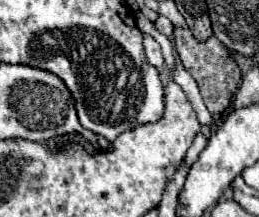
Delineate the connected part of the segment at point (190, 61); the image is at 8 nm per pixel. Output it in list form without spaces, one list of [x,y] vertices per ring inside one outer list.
[[[175,27],[173,29],[173,41],[175,41],[175,49],[177,55],[181,57],[183,67],[193,75],[193,79],[199,85],[201,97],[207,105],[207,109],[211,111],[211,115],[219,117],[231,103],[233,93],[237,91],[239,83],[241,83],[241,69],[233,59],[233,53],[217,39],[217,37],[209,37],[207,41],[197,41],[191,33],[191,29],[181,29]]]

